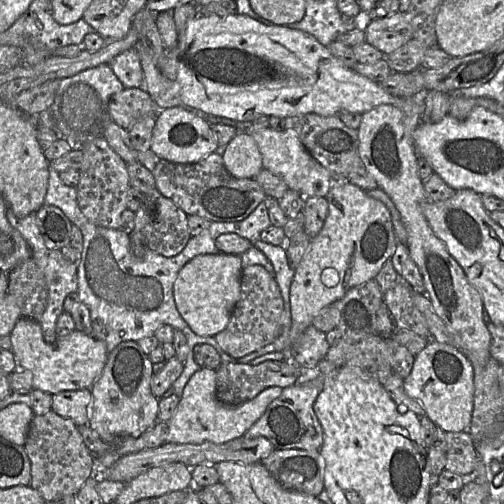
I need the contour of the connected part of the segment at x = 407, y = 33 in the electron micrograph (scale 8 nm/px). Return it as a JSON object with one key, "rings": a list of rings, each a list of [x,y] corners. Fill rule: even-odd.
{"rings":[[[402,10],[383,18],[376,18],[363,26],[365,41],[384,55],[393,53],[413,39],[409,17]]]}

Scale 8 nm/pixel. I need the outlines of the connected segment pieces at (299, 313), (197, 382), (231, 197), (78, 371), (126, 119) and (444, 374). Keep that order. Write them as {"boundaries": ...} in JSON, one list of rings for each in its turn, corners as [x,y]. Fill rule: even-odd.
{"boundaries":[[[[333,180],[327,194],[328,215],[321,231],[311,239],[290,287],[290,307],[292,326],[290,329],[291,346],[283,352],[287,363],[296,364],[293,347],[302,333],[312,324],[314,317],[323,309],[344,297],[355,286],[374,279],[384,263],[395,253],[398,240],[393,229],[391,213],[381,201],[369,196],[365,190],[348,180]]],[[[202,367],[196,371],[184,387],[177,409],[169,420],[167,442],[175,444],[224,444],[242,437],[264,414],[269,404],[277,399],[283,389],[273,386],[264,389],[255,398],[239,405],[226,405],[216,398],[215,370]]],[[[150,148],[138,152],[138,162],[153,174],[157,190],[187,215],[196,214],[215,222],[238,222],[247,218],[267,198],[254,178],[231,175],[224,165],[222,154],[216,152],[196,163],[179,164],[159,157]]],[[[25,317],[17,321],[9,336],[12,342],[11,351],[18,368],[32,372],[33,388],[51,395],[67,390],[91,389],[100,376],[109,354],[103,341],[78,330],[67,336],[58,336],[52,344],[46,343],[38,320]]],[[[124,88],[112,95],[108,109],[111,119],[126,130],[141,118],[157,116],[159,111],[149,93],[141,88]]],[[[429,339],[427,346],[415,355],[411,373],[404,379],[406,394],[419,401],[425,409],[425,415],[445,432],[467,432],[472,420],[474,407],[474,369],[465,354],[449,345]]]]}

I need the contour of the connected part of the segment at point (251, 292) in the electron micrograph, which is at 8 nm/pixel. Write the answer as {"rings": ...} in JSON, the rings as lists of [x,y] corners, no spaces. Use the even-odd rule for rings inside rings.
{"rings":[[[245,266],[241,276],[241,296],[231,314],[227,327],[215,335],[220,348],[238,360],[275,341],[281,332],[284,300],[278,283],[263,266]]]}

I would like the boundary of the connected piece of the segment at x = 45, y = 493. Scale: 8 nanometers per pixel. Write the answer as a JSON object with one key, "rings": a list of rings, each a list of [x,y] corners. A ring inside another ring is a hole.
{"rings":[[[52,409],[33,416],[23,447],[31,464],[30,486],[47,503],[76,495],[85,481],[95,475],[95,460],[86,448],[79,428],[72,420],[58,415]]]}

